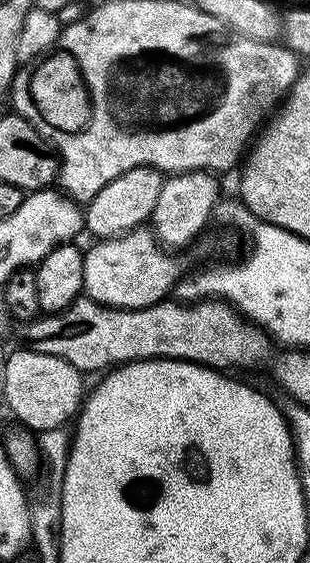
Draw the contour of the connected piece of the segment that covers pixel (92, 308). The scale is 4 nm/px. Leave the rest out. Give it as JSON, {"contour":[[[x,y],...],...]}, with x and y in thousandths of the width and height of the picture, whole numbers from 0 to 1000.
{"contour":[[[261,524],[248,533],[223,544],[219,549],[200,549],[190,556],[158,556],[148,560],[123,560],[103,565],[100,570],[77,570],[58,579],[61,599],[77,615],[123,627],[145,631],[184,631],[197,638],[210,638],[242,655],[255,657],[271,666],[306,663],[316,655],[329,659],[355,659],[387,648],[413,648],[419,641],[490,641],[497,634],[552,634],[565,641],[635,641],[645,648],[674,648],[687,655],[710,659],[742,657],[742,648],[761,648],[765,654],[784,655],[790,652],[816,652],[835,641],[835,632],[855,629],[874,611],[871,597],[839,581],[813,572],[787,567],[784,560],[771,556],[755,544],[735,540],[716,531],[648,531],[632,538],[597,540],[581,538],[574,533],[552,535],[555,531],[529,531],[513,535],[503,542],[484,542],[465,549],[371,549],[361,542],[319,542],[287,526]]]}

